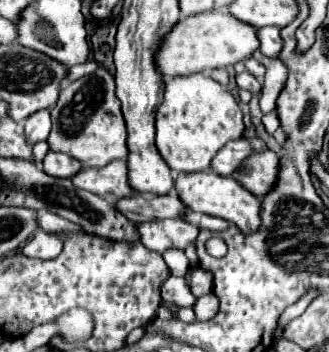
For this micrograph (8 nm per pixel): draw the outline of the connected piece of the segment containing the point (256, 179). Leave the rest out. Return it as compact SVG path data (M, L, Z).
M257 152L257 158L253 158L253 162L249 162L241 174L233 174L233 178L237 178L249 192L263 198L275 188L279 180L279 166L281 162L275 152Z

